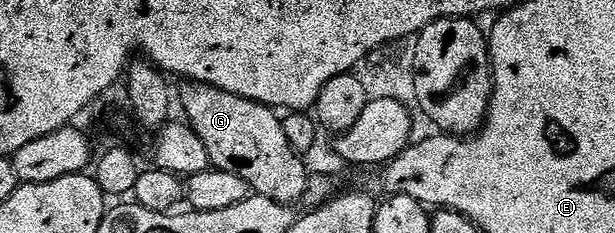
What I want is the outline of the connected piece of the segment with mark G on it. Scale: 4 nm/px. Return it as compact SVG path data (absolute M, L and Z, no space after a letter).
M187 82L182 86L184 88L180 92L178 89L177 96L183 99L186 123L190 124L197 138L205 142L212 169L237 174L254 195L275 200L278 204L295 206L302 201L307 192L309 171L303 165L304 157L289 146L289 138L285 138L283 121L276 109L256 100L234 96L212 84Z

